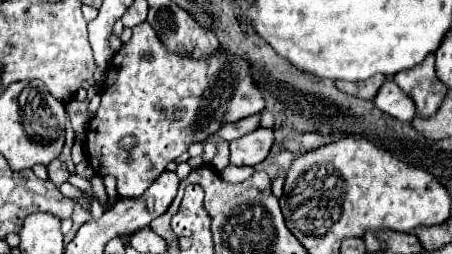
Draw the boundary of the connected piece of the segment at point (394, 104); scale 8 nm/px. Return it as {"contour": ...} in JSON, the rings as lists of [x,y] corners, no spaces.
{"contour":[[[385,82],[375,96],[375,106],[389,116],[397,120],[413,120],[415,118],[415,102],[395,84],[395,82]]]}

